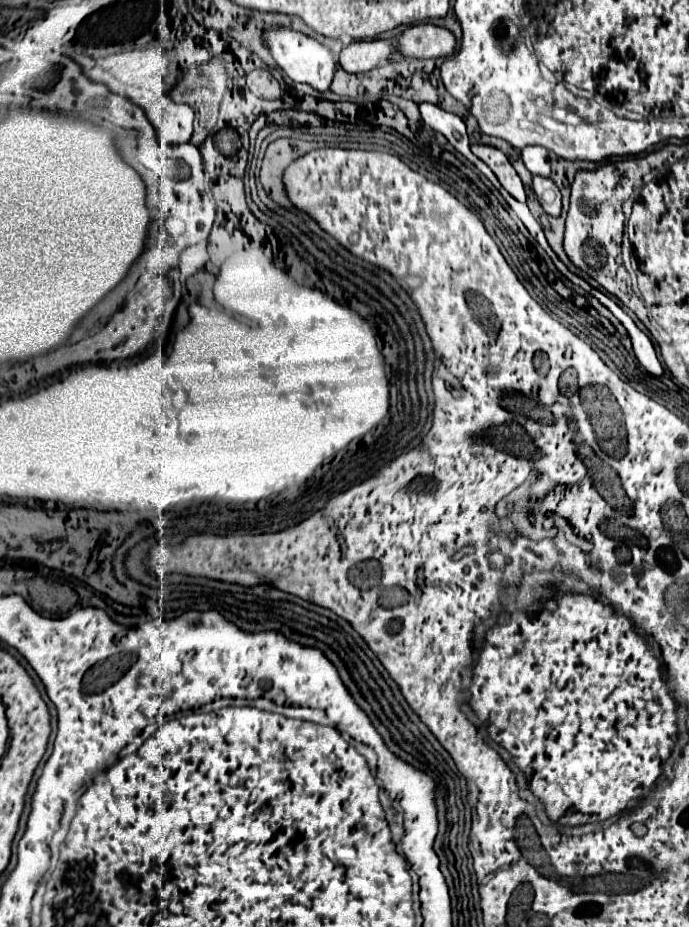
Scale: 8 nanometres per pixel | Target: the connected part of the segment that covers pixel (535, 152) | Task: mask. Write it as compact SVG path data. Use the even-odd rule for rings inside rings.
M525 147L521 149L521 159L533 175L549 177L551 167L549 167L549 153L545 147Z

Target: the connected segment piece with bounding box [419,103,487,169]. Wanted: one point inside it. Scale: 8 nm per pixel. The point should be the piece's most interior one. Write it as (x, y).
(451, 126)

